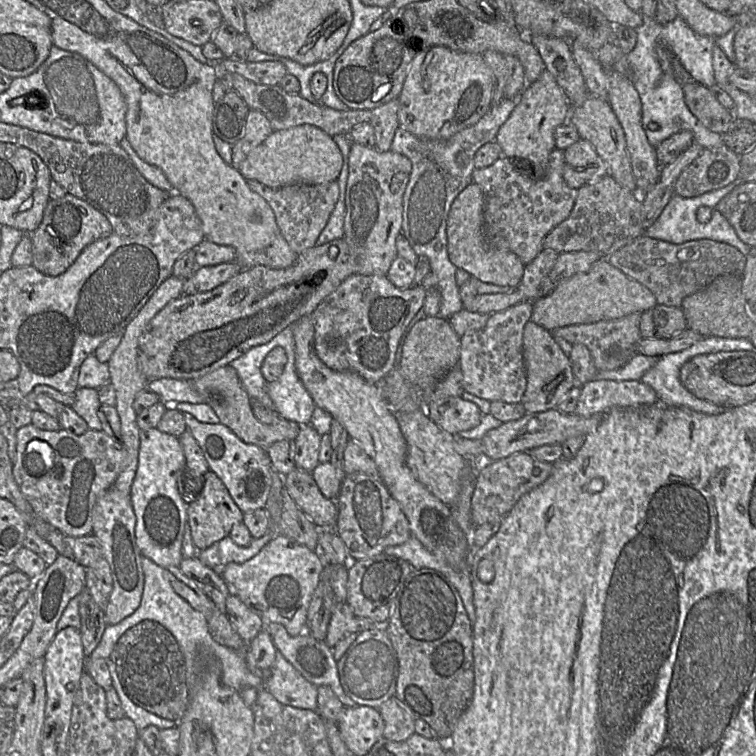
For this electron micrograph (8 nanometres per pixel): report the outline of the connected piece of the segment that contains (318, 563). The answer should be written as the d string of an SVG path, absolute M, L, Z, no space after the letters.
M275 535L253 558L244 563L231 562L220 573L239 599L263 621L278 623L290 636L306 631L307 611L312 595L321 581L324 560L315 551L294 539Z

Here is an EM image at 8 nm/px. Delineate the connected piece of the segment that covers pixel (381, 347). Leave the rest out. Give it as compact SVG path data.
M353 274L311 313L317 356L336 371L350 370L377 383L395 367L395 352L403 332L422 308L427 289L395 287L386 276Z

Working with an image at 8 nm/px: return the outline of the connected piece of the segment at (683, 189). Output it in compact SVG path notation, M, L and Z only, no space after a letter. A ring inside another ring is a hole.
M726 145L706 148L679 175L674 193L693 198L721 189L741 177L740 155Z

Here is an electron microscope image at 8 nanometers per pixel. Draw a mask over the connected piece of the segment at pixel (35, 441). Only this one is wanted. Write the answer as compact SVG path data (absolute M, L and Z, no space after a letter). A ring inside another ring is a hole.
M29 424L16 432L16 458L12 470L14 479L33 510L68 536L92 534L93 508L98 497L113 486L118 475L128 466L129 454L120 439L113 439L103 430L88 429L84 434L76 435L63 428L46 431Z

